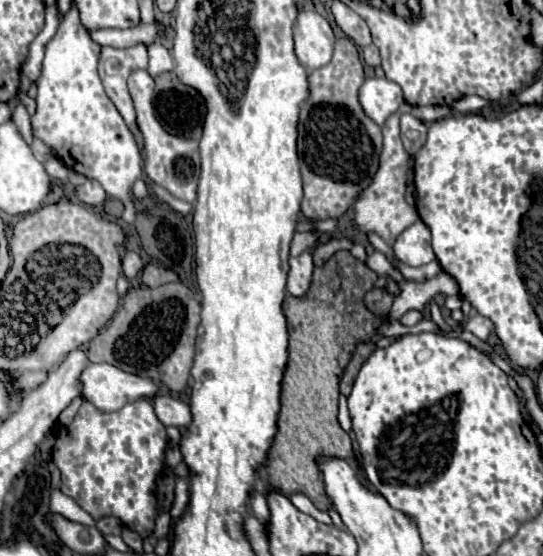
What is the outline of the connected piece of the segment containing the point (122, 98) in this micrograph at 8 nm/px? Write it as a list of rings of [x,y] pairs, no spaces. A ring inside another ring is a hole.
[[[144,45],[128,47],[128,49],[112,49],[102,47],[98,57],[98,75],[108,97],[114,101],[120,115],[126,119],[128,127],[134,131],[138,145],[142,149],[142,137],[138,135],[138,127],[134,127],[134,105],[126,87],[126,81],[132,71],[148,67],[148,53]]]

